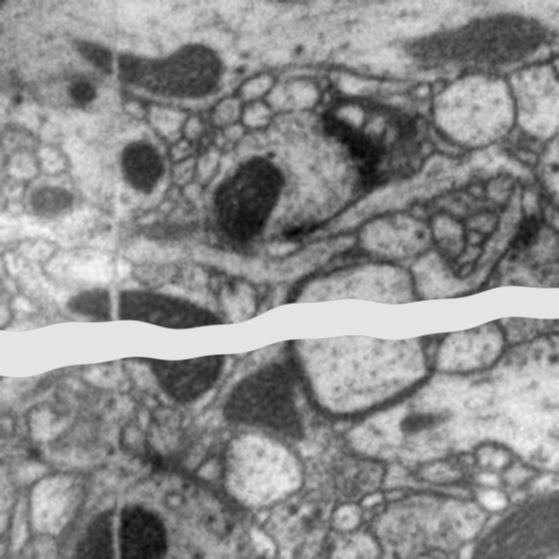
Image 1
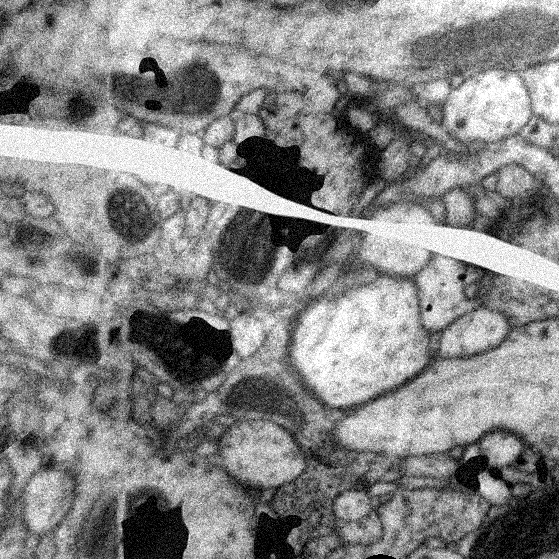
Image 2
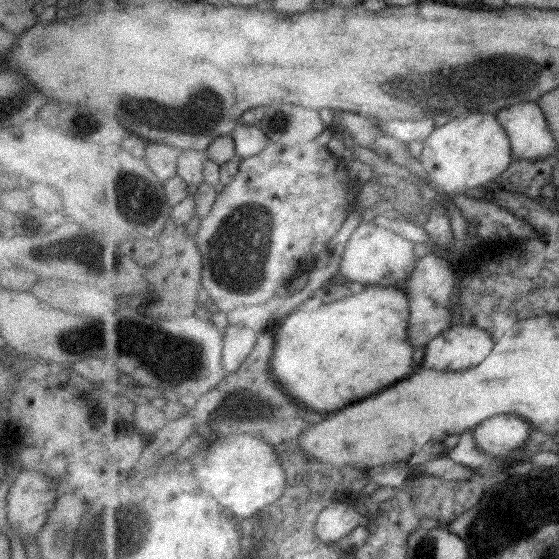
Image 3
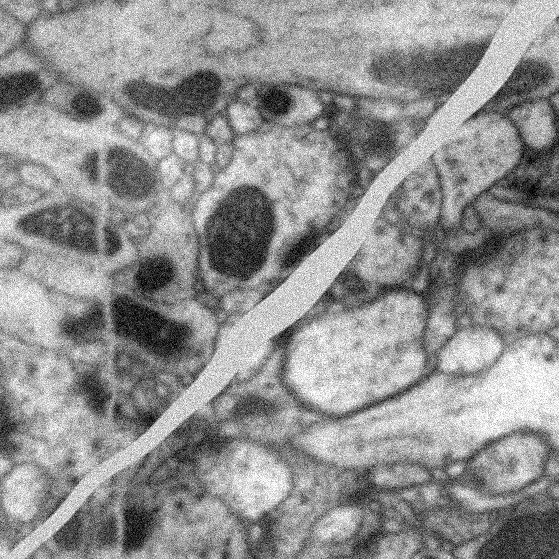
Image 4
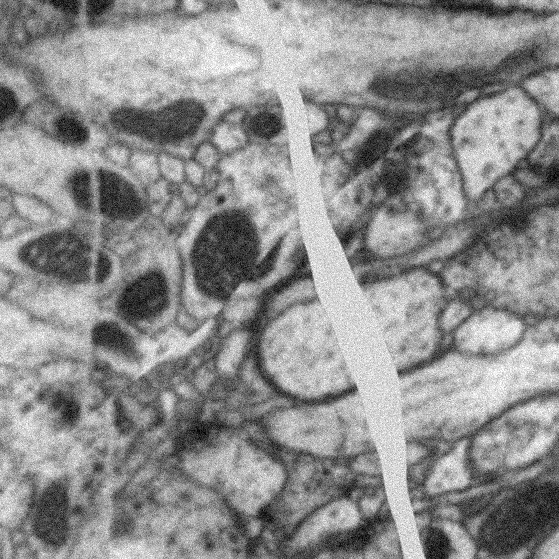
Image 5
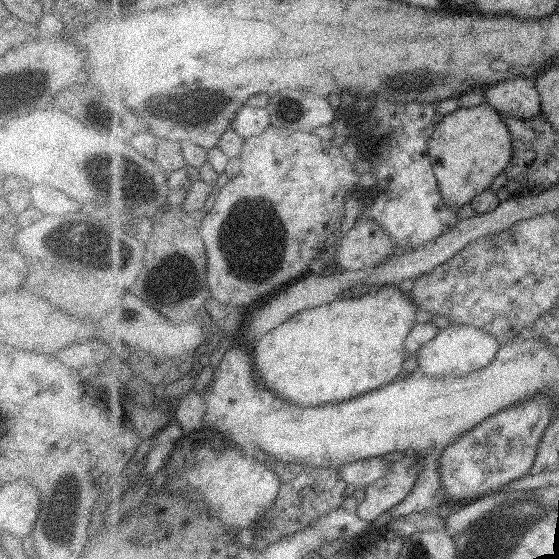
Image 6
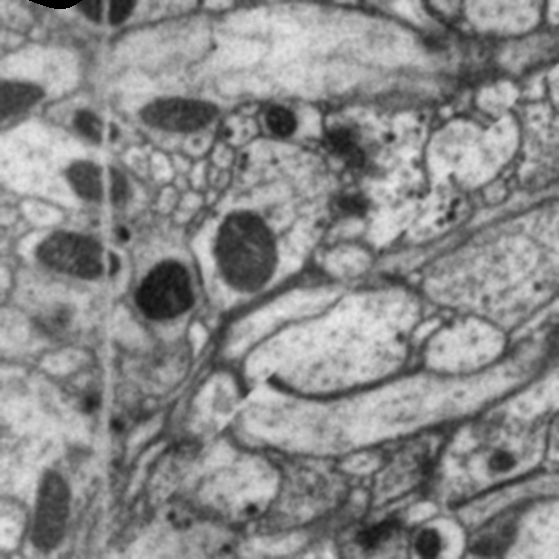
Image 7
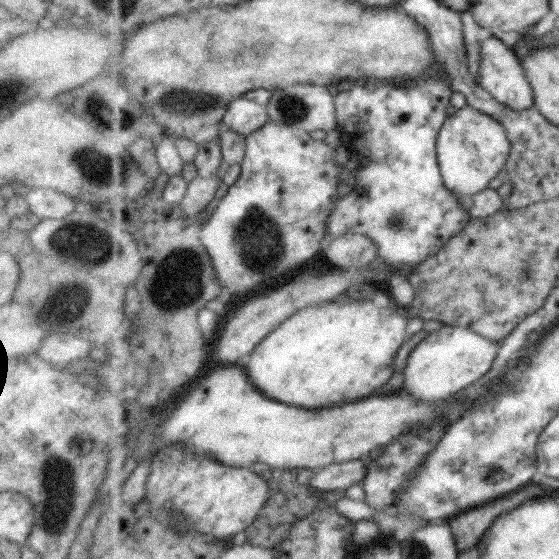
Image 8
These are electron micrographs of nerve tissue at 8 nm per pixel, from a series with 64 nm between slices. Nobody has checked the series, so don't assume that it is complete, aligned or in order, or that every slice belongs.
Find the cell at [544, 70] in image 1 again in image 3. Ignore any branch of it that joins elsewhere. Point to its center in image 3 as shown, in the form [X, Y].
[531, 138]

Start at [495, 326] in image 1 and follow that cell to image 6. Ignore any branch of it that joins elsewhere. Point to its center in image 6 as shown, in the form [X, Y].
[460, 350]

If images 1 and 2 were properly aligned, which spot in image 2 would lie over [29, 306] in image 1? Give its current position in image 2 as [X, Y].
[18, 342]

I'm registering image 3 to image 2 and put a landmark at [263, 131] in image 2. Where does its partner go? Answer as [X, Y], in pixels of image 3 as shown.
[265, 143]

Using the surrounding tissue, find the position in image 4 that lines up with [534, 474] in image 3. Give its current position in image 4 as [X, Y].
[546, 503]

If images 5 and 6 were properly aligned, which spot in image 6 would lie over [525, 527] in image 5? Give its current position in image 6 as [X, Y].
[505, 539]

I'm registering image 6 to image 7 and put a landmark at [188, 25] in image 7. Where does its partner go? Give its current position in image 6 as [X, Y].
[198, 14]

